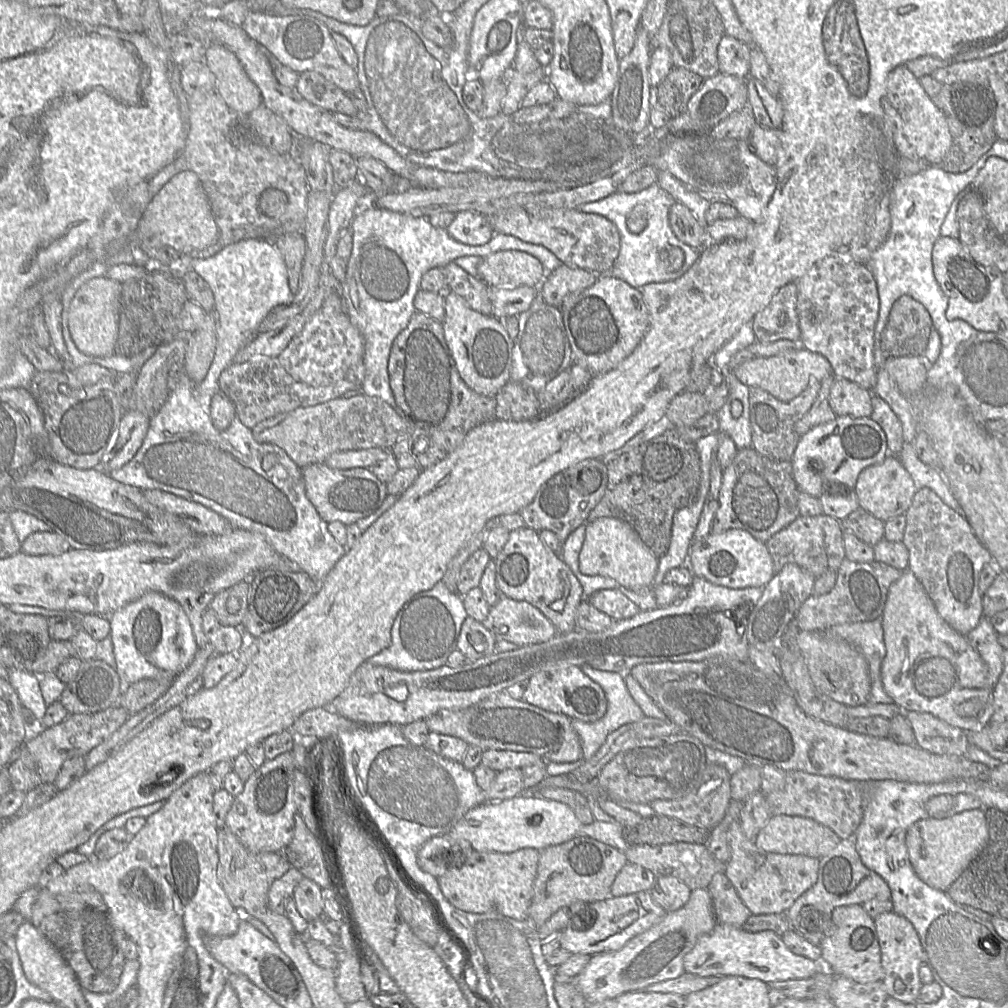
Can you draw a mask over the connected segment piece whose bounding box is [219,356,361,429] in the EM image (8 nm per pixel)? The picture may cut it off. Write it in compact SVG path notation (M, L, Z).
M261 356L227 367L219 379L220 391L229 397L236 408L236 415L249 428L278 414L297 408L315 406L342 397L349 390L361 390L347 378L329 386L313 387L295 380L280 364L277 357Z

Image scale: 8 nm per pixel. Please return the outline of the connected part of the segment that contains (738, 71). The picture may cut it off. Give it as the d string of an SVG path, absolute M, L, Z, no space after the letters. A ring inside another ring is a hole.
M724 34L717 49L719 72L745 79L749 76L751 45Z

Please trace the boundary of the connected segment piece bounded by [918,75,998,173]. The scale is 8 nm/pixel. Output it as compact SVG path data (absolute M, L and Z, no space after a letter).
M925 75L918 80L932 102L945 115L952 136L952 144L939 166L951 173L967 171L998 140L994 130L994 94L989 88L970 82L943 84L931 75Z

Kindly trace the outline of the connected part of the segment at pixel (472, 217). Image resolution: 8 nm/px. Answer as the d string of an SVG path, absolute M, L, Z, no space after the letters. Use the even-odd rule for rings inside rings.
M470 210L457 212L446 231L457 241L471 246L484 245L495 234L486 216Z

